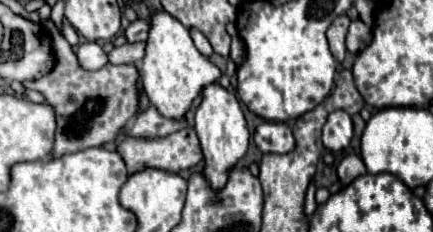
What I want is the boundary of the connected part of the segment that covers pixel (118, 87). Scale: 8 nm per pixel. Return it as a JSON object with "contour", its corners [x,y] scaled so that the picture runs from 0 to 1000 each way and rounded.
{"contour":[[[97,91],[97,116],[115,142],[120,211],[129,228],[129,289],[88,349],[60,349],[55,375],[88,384],[106,409],[106,435],[129,478],[129,616],[125,677],[176,659],[203,634],[231,634],[259,608],[286,539],[314,496],[319,470],[319,297],[309,280],[240,280],[226,306],[199,306],[180,280],[176,237],[148,151],[129,125],[125,91]]]}

